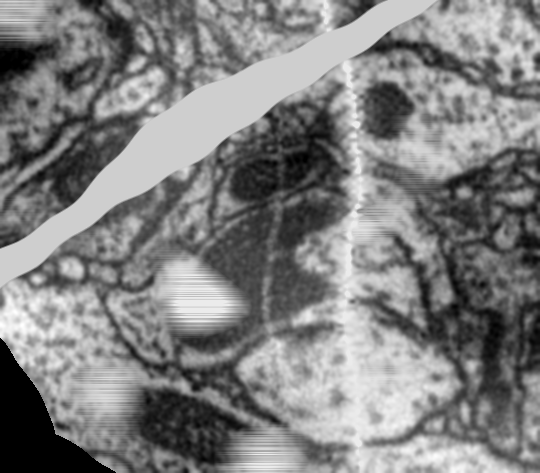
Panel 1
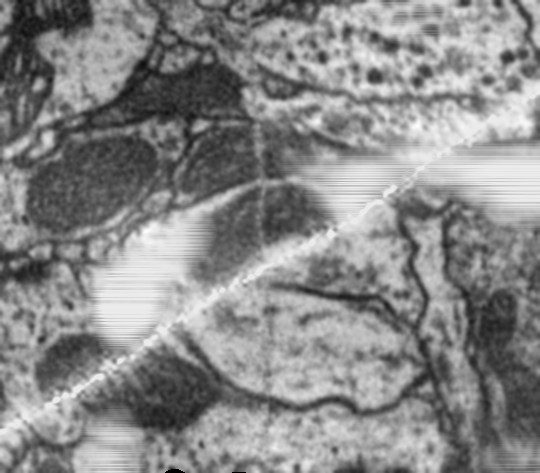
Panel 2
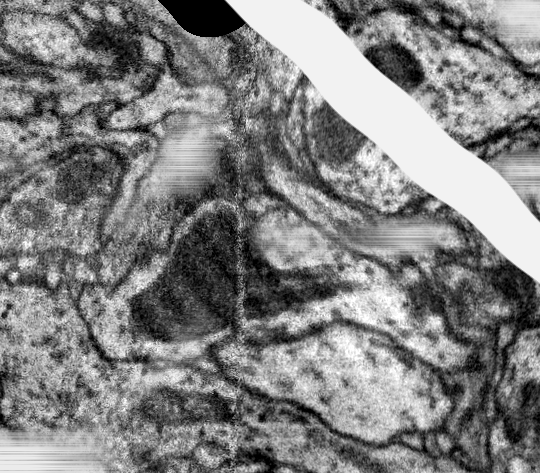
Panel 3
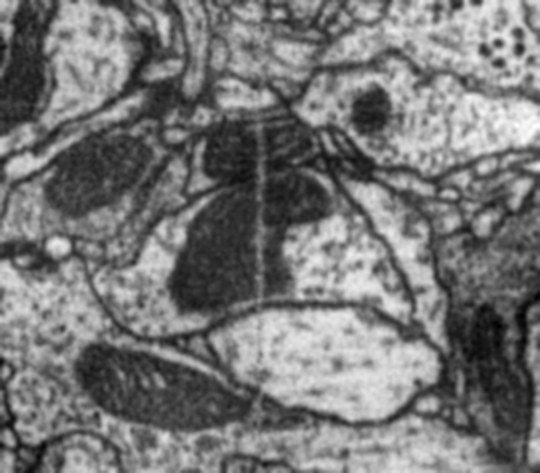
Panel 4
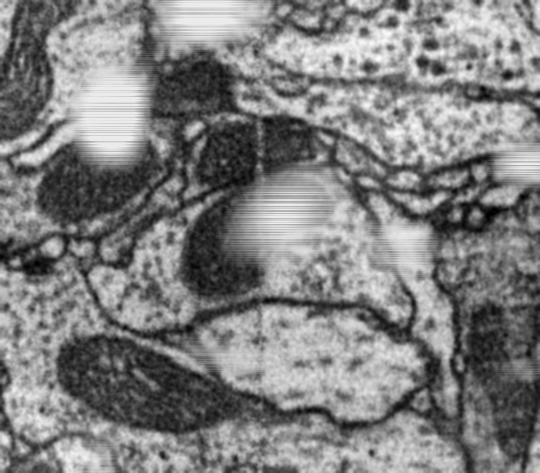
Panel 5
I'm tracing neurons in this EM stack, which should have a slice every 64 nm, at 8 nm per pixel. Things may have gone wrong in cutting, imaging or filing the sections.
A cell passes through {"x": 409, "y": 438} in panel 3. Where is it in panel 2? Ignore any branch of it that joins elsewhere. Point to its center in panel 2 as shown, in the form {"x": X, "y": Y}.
{"x": 425, "y": 389}

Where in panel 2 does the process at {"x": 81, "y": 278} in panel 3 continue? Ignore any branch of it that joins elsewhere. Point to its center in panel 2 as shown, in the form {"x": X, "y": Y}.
{"x": 71, "y": 253}

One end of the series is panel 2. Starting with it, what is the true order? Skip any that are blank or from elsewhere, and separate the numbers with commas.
2, 5, 4, 1, 3

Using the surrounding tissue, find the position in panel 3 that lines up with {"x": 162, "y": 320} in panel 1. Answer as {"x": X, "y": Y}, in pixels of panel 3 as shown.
{"x": 132, "y": 317}

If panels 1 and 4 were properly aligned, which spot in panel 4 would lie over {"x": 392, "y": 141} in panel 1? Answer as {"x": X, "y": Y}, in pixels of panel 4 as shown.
{"x": 380, "y": 140}

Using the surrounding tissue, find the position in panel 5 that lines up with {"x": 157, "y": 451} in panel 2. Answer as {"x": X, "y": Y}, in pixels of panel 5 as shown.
{"x": 153, "y": 454}

